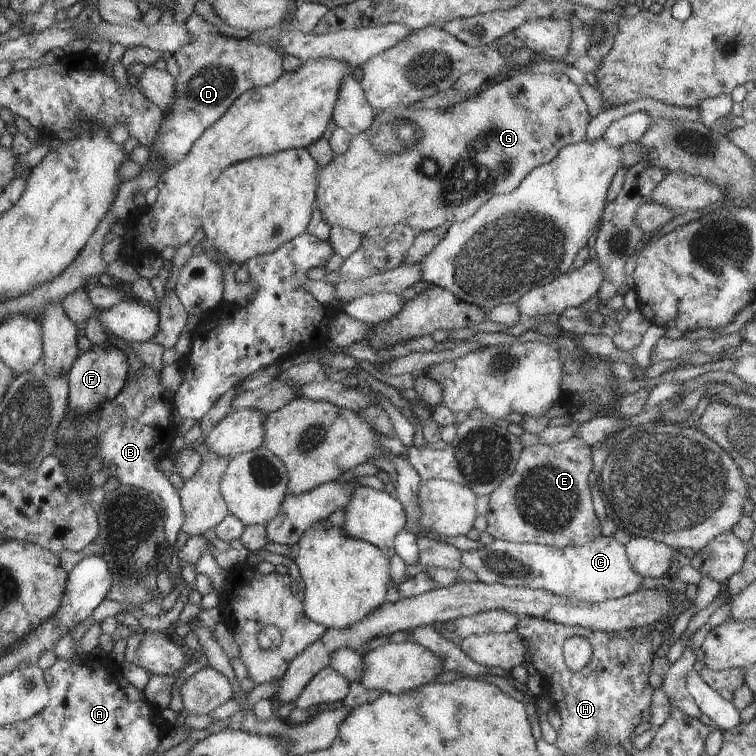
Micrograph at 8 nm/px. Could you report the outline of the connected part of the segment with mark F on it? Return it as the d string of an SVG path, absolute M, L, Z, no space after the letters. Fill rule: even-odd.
M113 344L89 347L79 353L77 358L66 370L68 378L68 408L72 415L86 415L89 411L102 405L118 394L123 388L127 374L127 358Z

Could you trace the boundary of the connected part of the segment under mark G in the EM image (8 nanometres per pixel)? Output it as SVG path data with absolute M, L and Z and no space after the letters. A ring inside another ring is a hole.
M527 68L514 71L509 77L500 78L495 84L487 87L483 92L473 94L450 107L444 109L411 109L403 104L398 104L389 110L374 114L373 122L366 131L360 132L352 137L350 145L343 154L335 155L321 169L316 172L316 194L314 204L319 209L322 219L329 225L337 225L360 235L364 235L373 227L386 227L387 225L404 224L411 228L418 228L420 231L438 227L440 224L449 222L461 222L465 220L479 204L483 204L489 196L493 194L505 194L512 191L526 175L535 167L549 163L553 160L563 147L571 143L582 141L586 138L586 126L590 116L585 109L585 104L577 92L579 88L561 73L537 74L527 70Z

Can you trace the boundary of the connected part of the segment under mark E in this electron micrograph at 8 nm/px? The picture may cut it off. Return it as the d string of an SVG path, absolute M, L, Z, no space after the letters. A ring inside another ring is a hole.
M570 437L553 446L537 443L523 447L513 472L488 494L489 502L485 532L498 541L510 543L537 543L552 547L581 546L597 539L600 524L591 506L589 496L589 472L591 472L591 450L579 438Z

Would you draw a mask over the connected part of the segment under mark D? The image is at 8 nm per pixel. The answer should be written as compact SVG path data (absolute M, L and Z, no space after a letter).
M191 13L184 22L184 29L190 35L190 41L171 54L179 68L179 73L173 77L174 101L170 110L163 115L154 142L149 146L147 160L157 157L164 170L183 158L193 146L193 142L229 110L230 104L239 95L250 88L271 84L284 71L282 56L267 44L251 43L245 38L236 39L220 35L218 30L206 23L198 13Z

